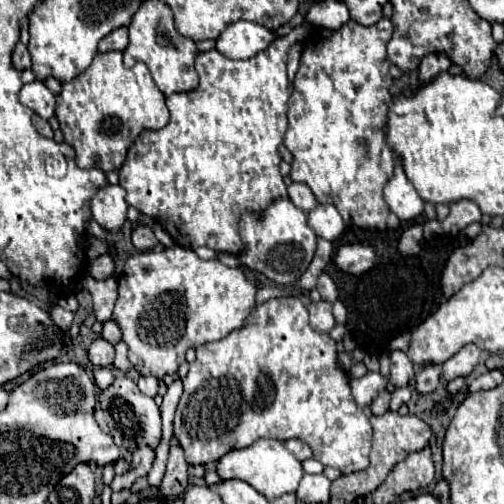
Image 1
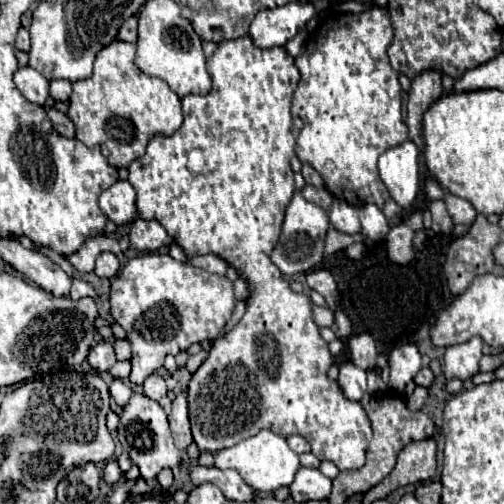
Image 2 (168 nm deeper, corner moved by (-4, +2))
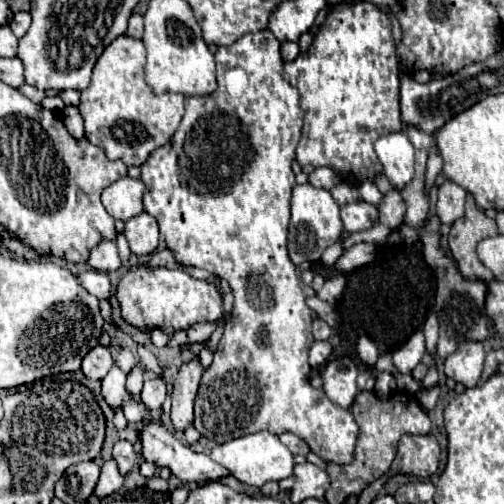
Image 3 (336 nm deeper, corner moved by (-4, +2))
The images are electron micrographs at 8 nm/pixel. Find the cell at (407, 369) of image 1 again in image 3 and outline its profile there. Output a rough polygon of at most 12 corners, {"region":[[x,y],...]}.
{"region":[[424,334],[410,340],[392,354],[400,374],[412,374],[424,352]]}

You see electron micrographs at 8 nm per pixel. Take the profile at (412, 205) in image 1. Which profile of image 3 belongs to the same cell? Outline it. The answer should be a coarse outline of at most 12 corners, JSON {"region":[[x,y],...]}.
{"region":[[404,130],[380,136],[374,150],[386,178],[402,190],[414,176]]}

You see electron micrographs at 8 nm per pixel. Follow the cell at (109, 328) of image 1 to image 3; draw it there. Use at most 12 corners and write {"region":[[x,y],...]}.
{"region":[[120,350],[116,358],[124,374],[136,366],[136,358],[130,350]]}

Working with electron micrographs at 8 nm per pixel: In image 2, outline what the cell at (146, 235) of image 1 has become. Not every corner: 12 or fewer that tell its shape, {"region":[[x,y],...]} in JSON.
{"region":[[134,220],[132,248],[156,252],[172,244],[158,220]]}

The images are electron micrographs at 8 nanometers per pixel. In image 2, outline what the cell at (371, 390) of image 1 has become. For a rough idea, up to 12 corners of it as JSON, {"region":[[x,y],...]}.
{"region":[[340,364],[338,384],[344,396],[360,400],[366,392],[366,370]]}

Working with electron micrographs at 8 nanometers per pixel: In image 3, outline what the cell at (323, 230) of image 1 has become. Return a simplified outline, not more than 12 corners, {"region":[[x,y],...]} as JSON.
{"region":[[378,204],[342,206],[346,232],[370,230],[380,216]]}

